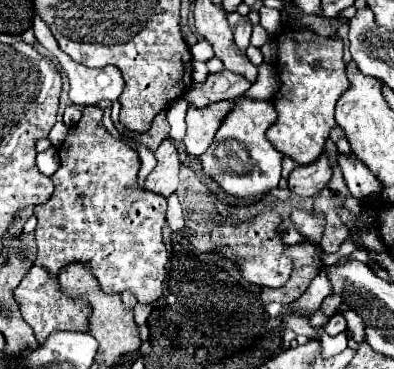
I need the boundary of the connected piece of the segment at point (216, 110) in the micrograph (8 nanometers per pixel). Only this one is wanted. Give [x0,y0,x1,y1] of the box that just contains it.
[184,100,234,156]

